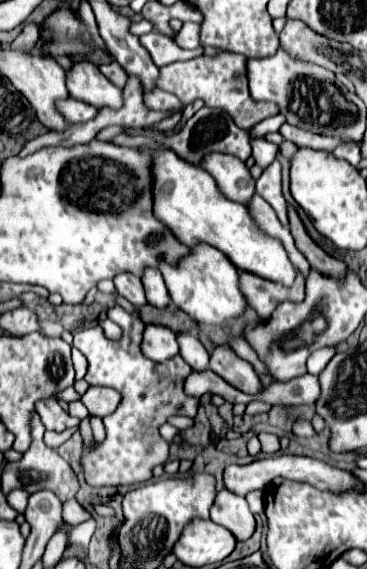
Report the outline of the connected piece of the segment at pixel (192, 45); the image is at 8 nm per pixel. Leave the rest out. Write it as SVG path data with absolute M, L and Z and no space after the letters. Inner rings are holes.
M191 21L183 23L183 27L181 27L181 31L179 31L177 39L175 39L175 41L179 41L179 47L183 47L183 49L197 49L197 47L201 47L201 41L199 41L201 31L199 29L201 29L199 23L191 23Z

